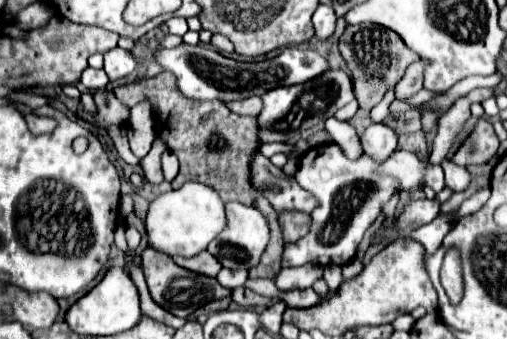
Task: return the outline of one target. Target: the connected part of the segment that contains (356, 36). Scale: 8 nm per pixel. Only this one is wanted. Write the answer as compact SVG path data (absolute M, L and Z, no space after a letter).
M368 22L358 26L346 26L344 34L340 36L338 50L346 60L346 66L354 78L352 82L354 82L354 96L358 100L358 106L360 110L366 112L370 112L384 98L384 94L400 82L404 70L416 60L416 54L406 48L406 44L396 32Z

